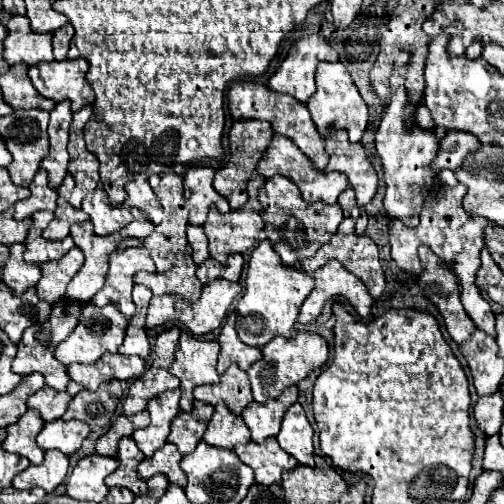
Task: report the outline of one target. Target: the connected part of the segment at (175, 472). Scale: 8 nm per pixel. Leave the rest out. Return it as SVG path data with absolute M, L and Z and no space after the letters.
M166 444L164 448L156 450L156 454L152 458L142 460L142 464L138 466L138 476L148 480L150 476L162 472L162 474L168 476L170 484L176 484L176 486L184 488L186 476L180 468L180 460L182 460L182 454L172 444Z

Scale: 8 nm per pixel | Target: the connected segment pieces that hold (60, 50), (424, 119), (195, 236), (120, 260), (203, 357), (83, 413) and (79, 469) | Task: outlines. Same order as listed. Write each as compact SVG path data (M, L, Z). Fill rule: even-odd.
M72 24L62 26L60 30L54 32L54 60L64 60L66 52L68 52L68 44L74 36L74 28Z
M420 106L418 108L418 114L416 114L416 122L418 122L418 126L420 128L424 128L424 130L428 130L428 128L436 128L436 124L432 122L432 118L430 118L430 112L428 112L428 108L426 106Z
M188 226L188 244L192 246L194 262L202 264L208 258L208 238L204 236L202 226Z
M144 246L112 252L104 288L94 296L92 302L96 306L114 304L126 318L130 318L136 312L136 306L132 304L132 286L134 286L132 278L140 270L156 272L150 252Z
M186 330L180 332L180 348L176 352L176 360L170 366L170 372L180 378L180 408L184 412L192 410L192 390L196 386L216 384L216 380L220 380L220 374L216 370L216 360L220 352L218 346L220 344L216 340L202 340Z
M110 380L100 384L98 390L82 390L78 392L70 404L68 410L64 412L64 420L82 420L90 428L106 428L112 422L112 416L116 412L118 400L122 400L122 382L120 380Z
M90 454L84 456L72 470L68 478L66 492L72 498L78 500L92 500L92 502L102 502L110 488L106 486L106 476L114 472L114 468L120 462L116 458L106 458L100 454Z

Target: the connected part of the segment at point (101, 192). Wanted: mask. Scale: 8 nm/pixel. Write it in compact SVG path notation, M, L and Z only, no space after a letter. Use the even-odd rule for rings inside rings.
M102 186L96 188L96 192L92 192L90 196L84 198L82 210L90 216L90 220L94 224L94 232L98 236L118 232L132 220L130 208L126 204L112 206L108 202L108 194L106 194L106 190ZM122 218L126 218L126 224L122 224Z

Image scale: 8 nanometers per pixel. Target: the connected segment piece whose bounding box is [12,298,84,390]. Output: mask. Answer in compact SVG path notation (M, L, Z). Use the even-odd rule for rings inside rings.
M72 298L58 300L52 306L52 314L44 324L34 324L24 332L24 336L22 336L20 344L18 344L18 354L16 354L16 358L12 362L12 370L16 374L20 374L20 376L40 372L40 374L44 374L48 386L52 386L56 390L64 390L68 386L68 382L70 382L70 376L68 376L68 368L64 364L60 364L60 360L54 358L54 350L62 340L66 340L72 334L72 328L76 328L82 306L84 304L80 304L78 300L72 300Z

